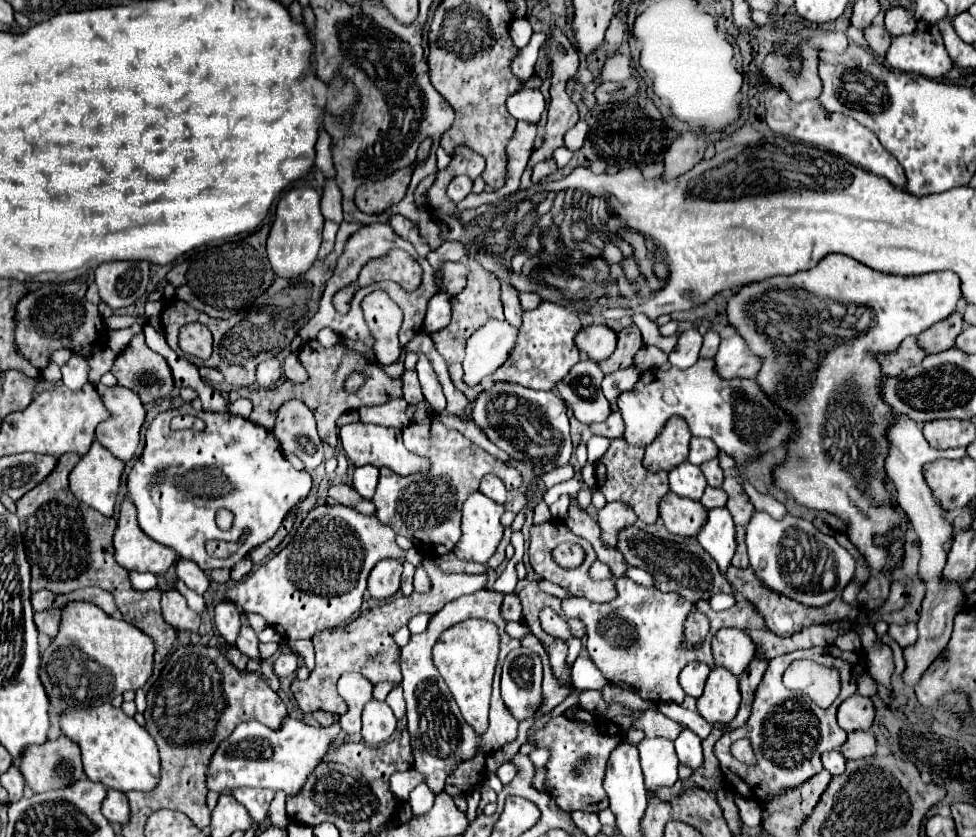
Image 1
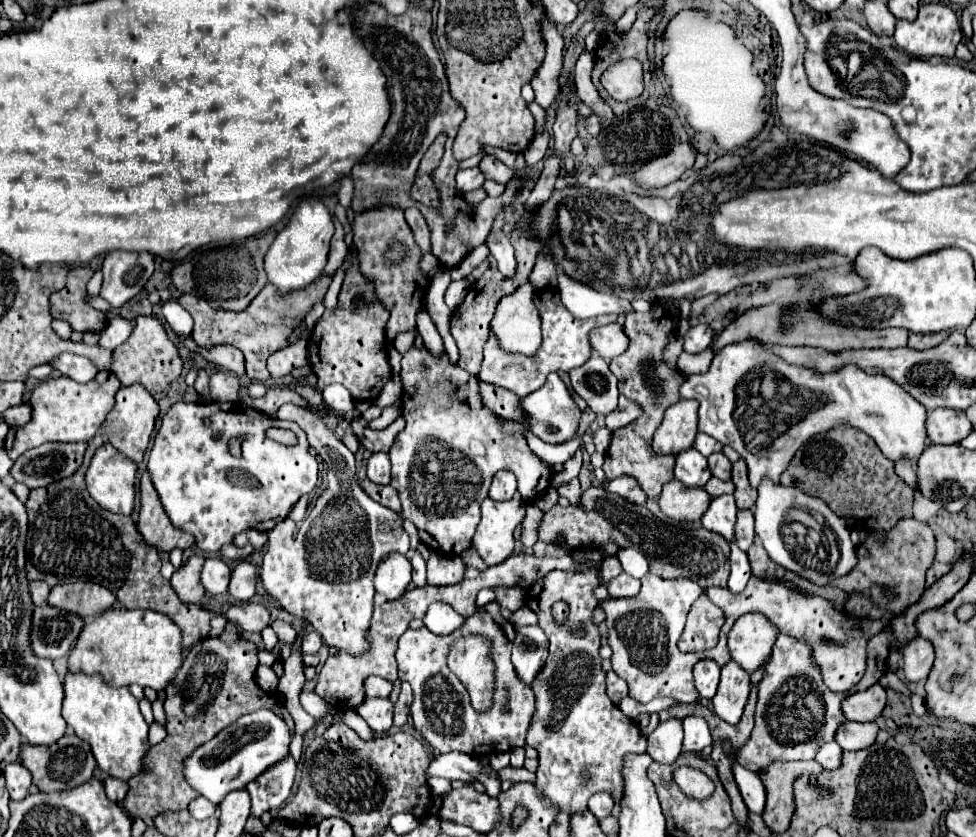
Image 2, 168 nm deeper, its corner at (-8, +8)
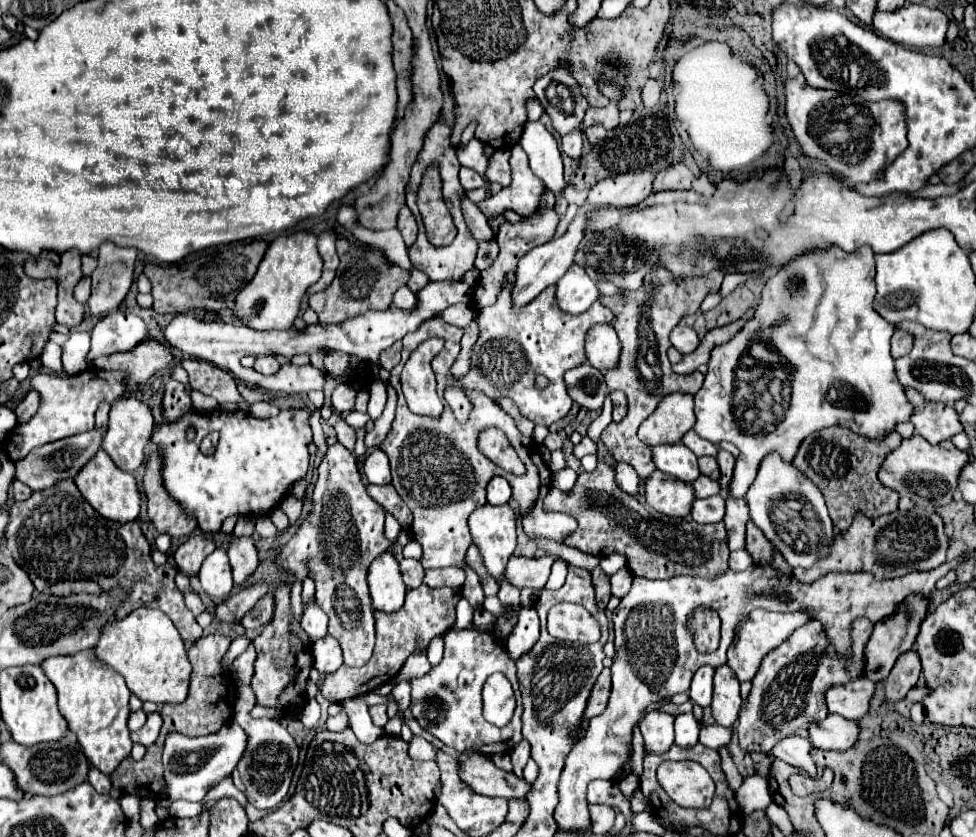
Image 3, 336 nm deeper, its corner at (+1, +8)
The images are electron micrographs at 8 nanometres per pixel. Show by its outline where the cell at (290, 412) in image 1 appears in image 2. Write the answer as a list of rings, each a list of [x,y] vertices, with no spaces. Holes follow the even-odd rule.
[[[284,404],[276,418],[280,420],[294,420],[308,436],[310,446],[318,452],[318,456],[328,464],[328,488],[320,494],[316,500],[316,506],[302,522],[298,534],[295,534],[295,522],[286,518],[279,522],[268,534],[268,548],[263,557],[260,568],[260,580],[266,590],[266,594],[278,604],[284,606],[286,612],[290,612],[296,618],[302,618],[308,622],[328,646],[336,646],[340,650],[346,650],[350,654],[362,654],[362,650],[368,648],[366,644],[366,632],[370,626],[372,616],[372,598],[374,598],[374,586],[372,578],[376,572],[378,562],[382,556],[390,552],[406,554],[410,548],[408,534],[402,528],[402,516],[394,510],[388,510],[380,504],[370,504],[372,498],[364,494],[358,486],[356,478],[356,464],[354,454],[326,428],[322,418],[316,412],[310,412],[296,404]]]

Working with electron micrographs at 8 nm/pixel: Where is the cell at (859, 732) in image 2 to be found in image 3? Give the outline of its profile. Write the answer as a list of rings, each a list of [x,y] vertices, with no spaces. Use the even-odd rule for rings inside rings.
[[[829,714],[821,722],[809,726],[809,742],[821,750],[849,750],[857,740],[859,726],[855,720]]]

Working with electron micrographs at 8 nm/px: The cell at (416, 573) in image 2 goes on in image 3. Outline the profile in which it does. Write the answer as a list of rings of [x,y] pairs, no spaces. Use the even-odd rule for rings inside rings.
[[[403,558],[403,560],[399,562],[399,566],[401,566],[403,582],[405,582],[407,588],[417,588],[417,586],[421,586],[421,582],[423,582],[423,574],[425,574],[425,572],[423,572],[423,566],[421,566],[419,560]]]

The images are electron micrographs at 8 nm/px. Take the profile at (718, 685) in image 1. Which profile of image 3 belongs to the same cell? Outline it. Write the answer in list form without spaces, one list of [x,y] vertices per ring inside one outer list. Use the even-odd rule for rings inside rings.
[[[723,664],[715,670],[713,680],[713,718],[719,726],[733,726],[739,718],[739,710],[743,706],[741,694],[739,694],[739,680],[735,672]]]

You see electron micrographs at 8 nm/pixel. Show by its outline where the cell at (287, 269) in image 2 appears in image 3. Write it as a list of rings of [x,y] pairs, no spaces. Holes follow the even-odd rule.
[[[295,232],[273,240],[253,280],[233,302],[235,320],[253,330],[291,330],[307,288],[319,280],[323,260],[317,252],[317,238],[309,232]]]

